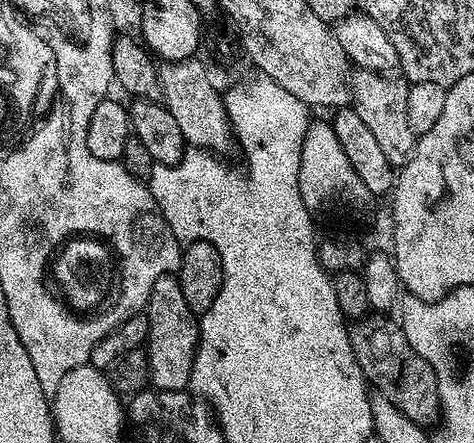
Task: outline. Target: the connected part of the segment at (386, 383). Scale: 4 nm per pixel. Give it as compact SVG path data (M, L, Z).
M369 314L355 322L347 325L350 346L354 350L354 358L358 358L358 366L362 370L364 379L382 398L389 400L406 418L410 418L416 424L428 426L428 423L437 415L441 415L440 395L436 392L436 375L428 363L419 356L410 346L404 329L400 327L395 319L387 320L384 314Z

